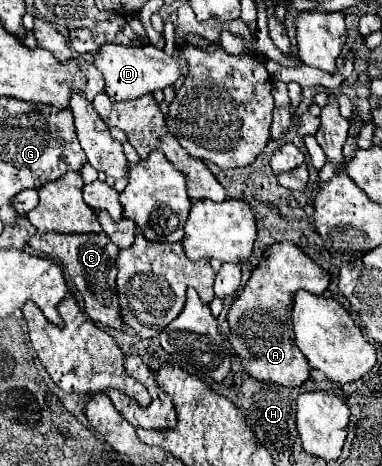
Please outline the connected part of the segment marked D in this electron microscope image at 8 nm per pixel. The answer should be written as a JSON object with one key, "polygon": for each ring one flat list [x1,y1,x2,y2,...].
{"polygon":[[105,43,103,47,99,47,99,51,93,53,93,65,105,77,105,93,115,101,137,99,139,95,165,89,167,85,173,85,179,75,187,73,187,63,183,57,181,61,175,61,173,57,167,57,165,53,161,53,161,49,125,47,125,45,113,45,113,43]]}

